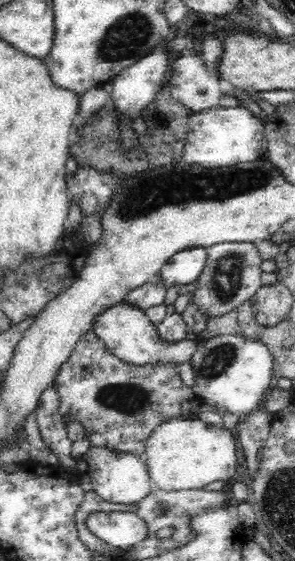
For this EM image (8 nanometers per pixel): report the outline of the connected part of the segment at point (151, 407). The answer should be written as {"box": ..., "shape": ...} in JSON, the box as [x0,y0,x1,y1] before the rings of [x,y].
{"box":[52,330,203,456],"shape":[[[93,330],[86,331],[80,337],[67,361],[61,365],[52,385],[60,395],[61,417],[65,423],[69,420],[82,423],[91,446],[139,456],[144,453],[145,441],[150,432],[158,424],[170,419],[195,417],[203,403],[202,396],[197,393],[195,386],[183,384],[175,365],[134,366],[113,355]]]}

